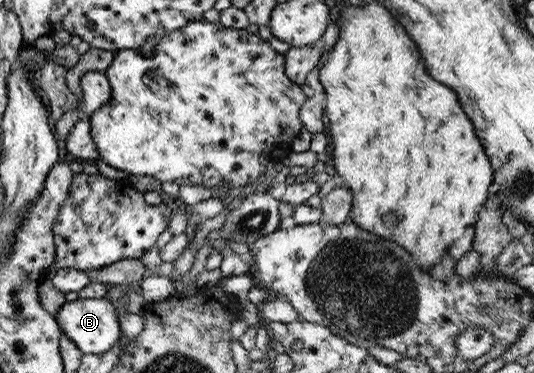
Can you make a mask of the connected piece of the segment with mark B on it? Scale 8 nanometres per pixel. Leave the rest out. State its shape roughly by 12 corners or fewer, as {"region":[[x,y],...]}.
{"region":[[105,298],[64,302],[54,314],[81,354],[103,354],[120,338]]}

